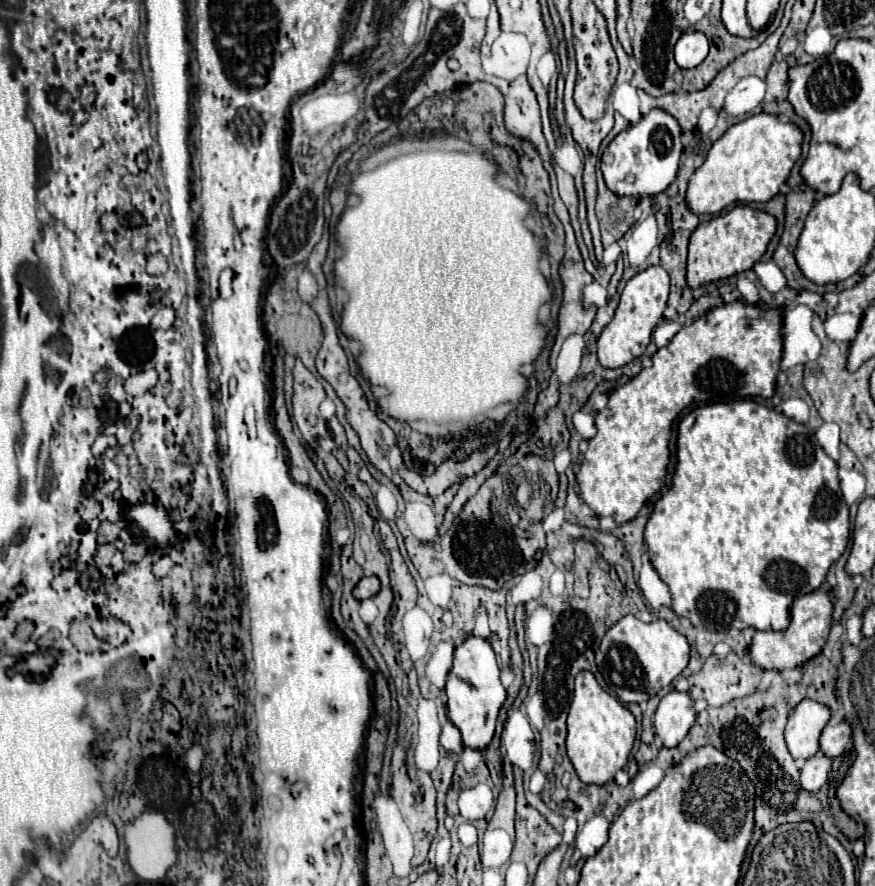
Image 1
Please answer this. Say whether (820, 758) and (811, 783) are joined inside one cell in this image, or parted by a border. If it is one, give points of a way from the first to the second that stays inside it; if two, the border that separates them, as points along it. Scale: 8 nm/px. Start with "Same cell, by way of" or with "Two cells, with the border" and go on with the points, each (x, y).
Same cell, by way of (810, 769)

